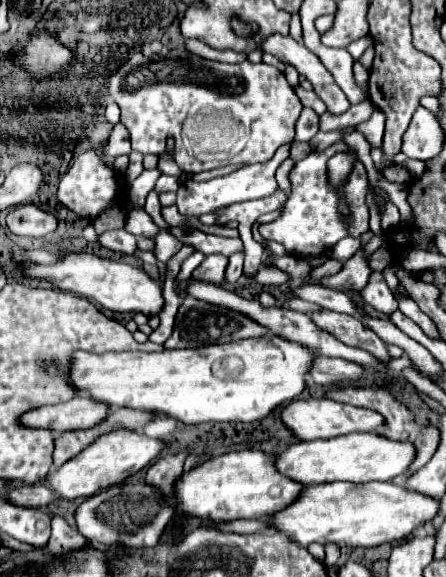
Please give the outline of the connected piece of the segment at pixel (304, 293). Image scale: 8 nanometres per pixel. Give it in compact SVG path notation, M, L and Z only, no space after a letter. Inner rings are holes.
M291 286L291 290L297 298L307 300L307 302L315 302L315 304L327 308L327 310L359 316L359 306L347 292L331 290L331 288L325 288L325 286L303 286L303 288Z

